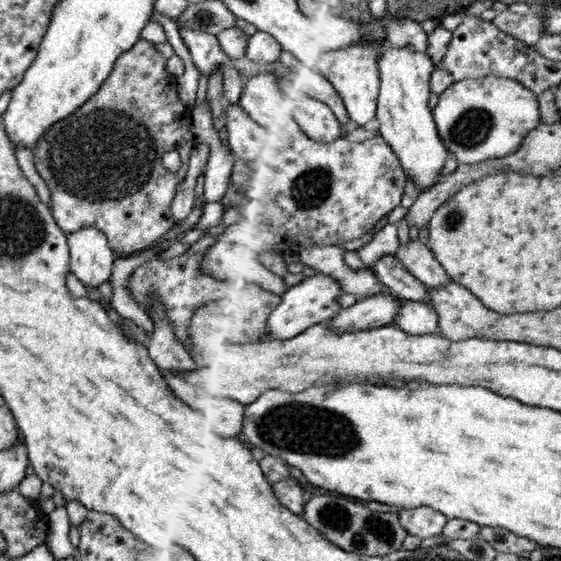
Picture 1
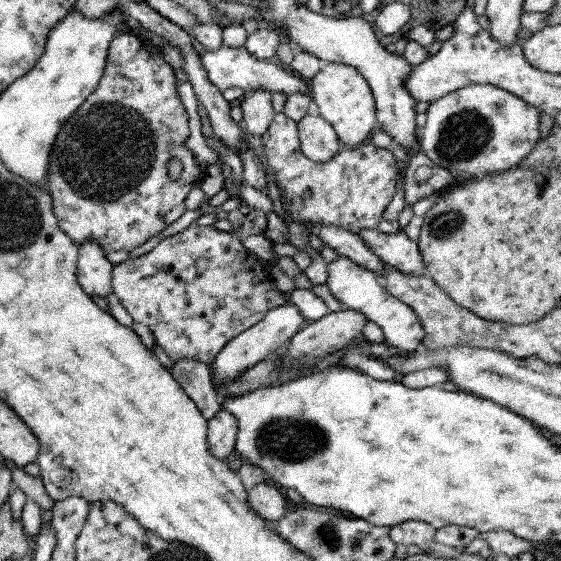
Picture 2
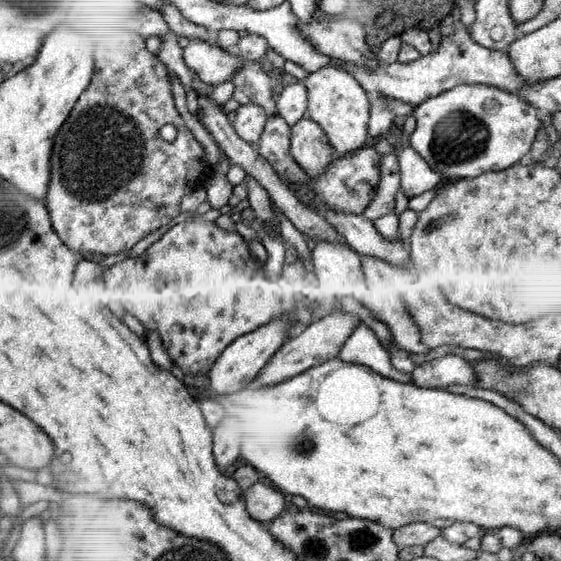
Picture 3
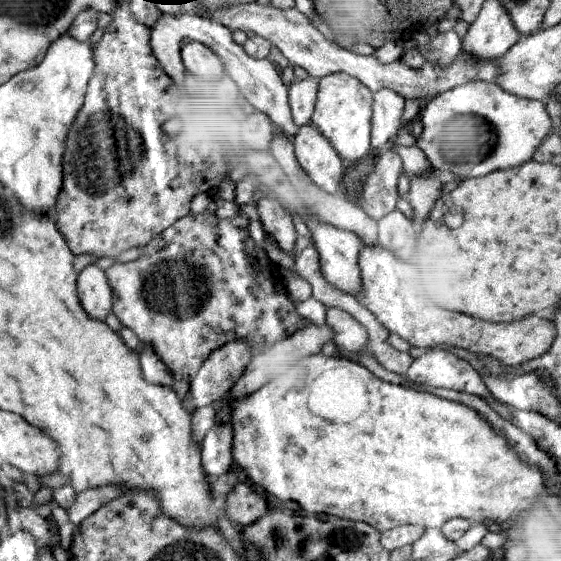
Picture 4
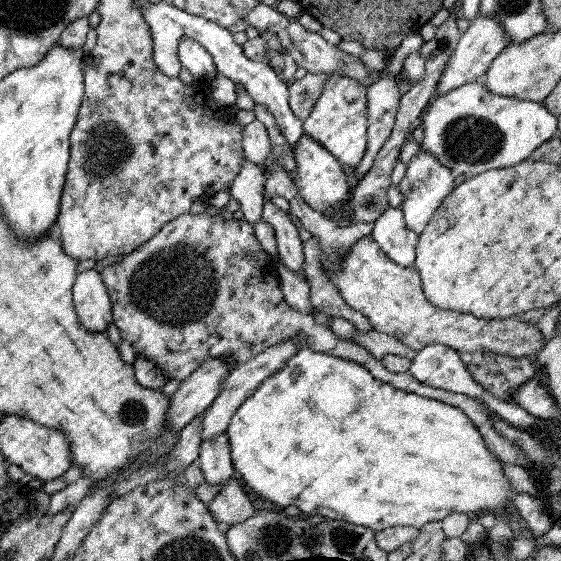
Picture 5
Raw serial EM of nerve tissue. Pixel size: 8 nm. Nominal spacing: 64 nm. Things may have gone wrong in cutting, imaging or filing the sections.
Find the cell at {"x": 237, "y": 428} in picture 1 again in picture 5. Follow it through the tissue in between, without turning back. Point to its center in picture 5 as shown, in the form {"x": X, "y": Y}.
{"x": 215, "y": 462}

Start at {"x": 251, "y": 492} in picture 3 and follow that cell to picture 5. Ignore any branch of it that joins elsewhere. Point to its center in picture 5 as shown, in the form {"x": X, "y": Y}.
{"x": 232, "y": 506}

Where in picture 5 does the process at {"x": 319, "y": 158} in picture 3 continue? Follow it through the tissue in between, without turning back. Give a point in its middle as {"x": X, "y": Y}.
{"x": 321, "y": 181}

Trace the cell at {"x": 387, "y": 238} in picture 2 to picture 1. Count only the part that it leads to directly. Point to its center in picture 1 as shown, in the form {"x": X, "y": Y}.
{"x": 419, "y": 260}

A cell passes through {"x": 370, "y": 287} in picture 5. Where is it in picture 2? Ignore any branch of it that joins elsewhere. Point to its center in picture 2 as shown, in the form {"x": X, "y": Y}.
{"x": 445, "y": 324}

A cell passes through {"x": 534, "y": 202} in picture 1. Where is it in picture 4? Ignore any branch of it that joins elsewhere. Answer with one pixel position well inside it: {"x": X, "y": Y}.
{"x": 500, "y": 246}

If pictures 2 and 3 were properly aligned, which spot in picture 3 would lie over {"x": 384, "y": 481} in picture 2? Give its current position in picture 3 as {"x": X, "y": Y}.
{"x": 390, "y": 481}

